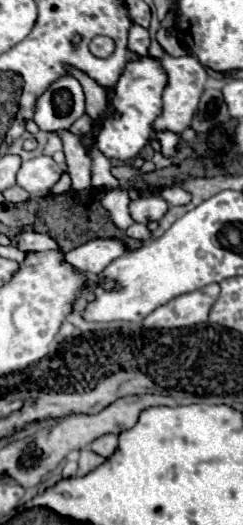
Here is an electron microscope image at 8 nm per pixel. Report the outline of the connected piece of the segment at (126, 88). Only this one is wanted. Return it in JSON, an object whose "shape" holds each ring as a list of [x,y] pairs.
{"shape":[[[145,56],[127,62],[127,68],[119,78],[119,84],[115,84],[111,98],[113,108],[115,112],[119,112],[119,116],[107,118],[97,136],[97,146],[107,158],[133,160],[141,152],[141,148],[149,144],[149,138],[155,136],[155,132],[151,132],[151,120],[159,116],[159,104],[161,104],[159,92],[163,92],[163,84],[167,84],[167,76],[163,76],[159,60]]]}

